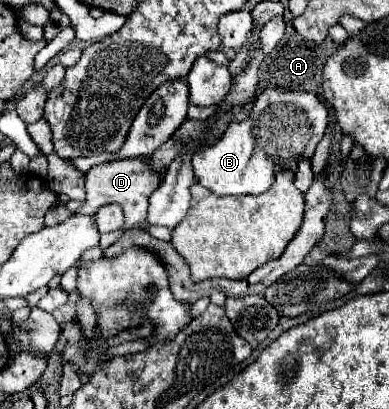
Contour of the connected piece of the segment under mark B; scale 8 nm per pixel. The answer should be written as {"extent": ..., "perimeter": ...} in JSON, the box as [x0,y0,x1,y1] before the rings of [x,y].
{"extent":[192,89,327,195],"perimeter":[[[265,89],[257,95],[251,117],[237,123],[233,121],[225,135],[211,147],[195,153],[192,157],[192,166],[195,177],[203,177],[203,185],[209,191],[219,191],[219,195],[259,195],[271,187],[275,181],[275,173],[289,169],[297,171],[297,163],[301,157],[311,159],[315,153],[317,143],[323,139],[327,131],[327,107],[315,93],[291,93],[291,91],[277,91]]]}

